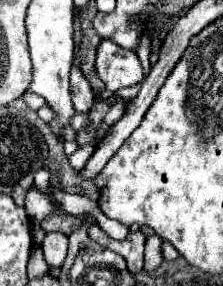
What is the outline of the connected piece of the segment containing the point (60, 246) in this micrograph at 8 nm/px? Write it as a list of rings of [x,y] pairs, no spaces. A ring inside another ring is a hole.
[[[50,232],[42,242],[44,260],[50,268],[58,268],[64,264],[64,258],[68,253],[68,238],[60,232]]]

